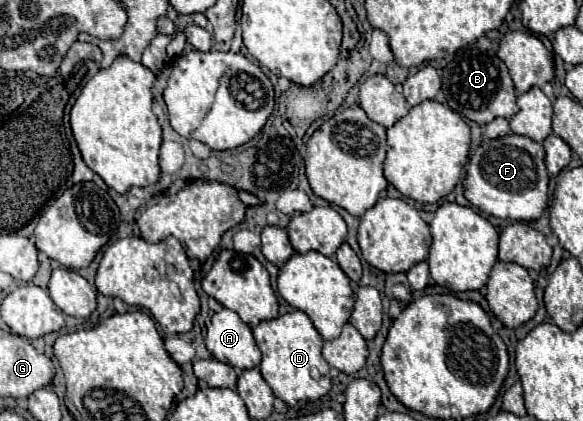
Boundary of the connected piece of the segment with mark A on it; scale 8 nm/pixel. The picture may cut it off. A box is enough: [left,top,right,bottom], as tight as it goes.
[206,309,262,371]

